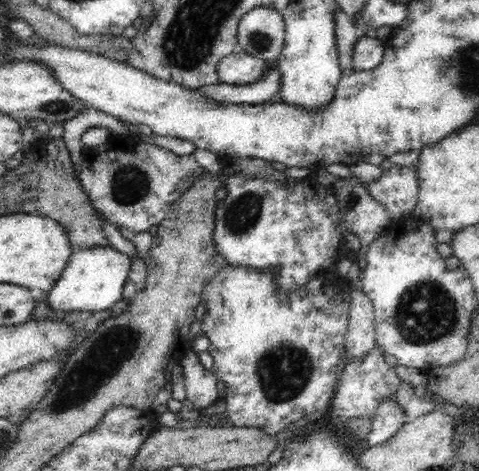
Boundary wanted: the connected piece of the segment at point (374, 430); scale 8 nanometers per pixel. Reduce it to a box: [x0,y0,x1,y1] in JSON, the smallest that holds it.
[366,398,406,447]

